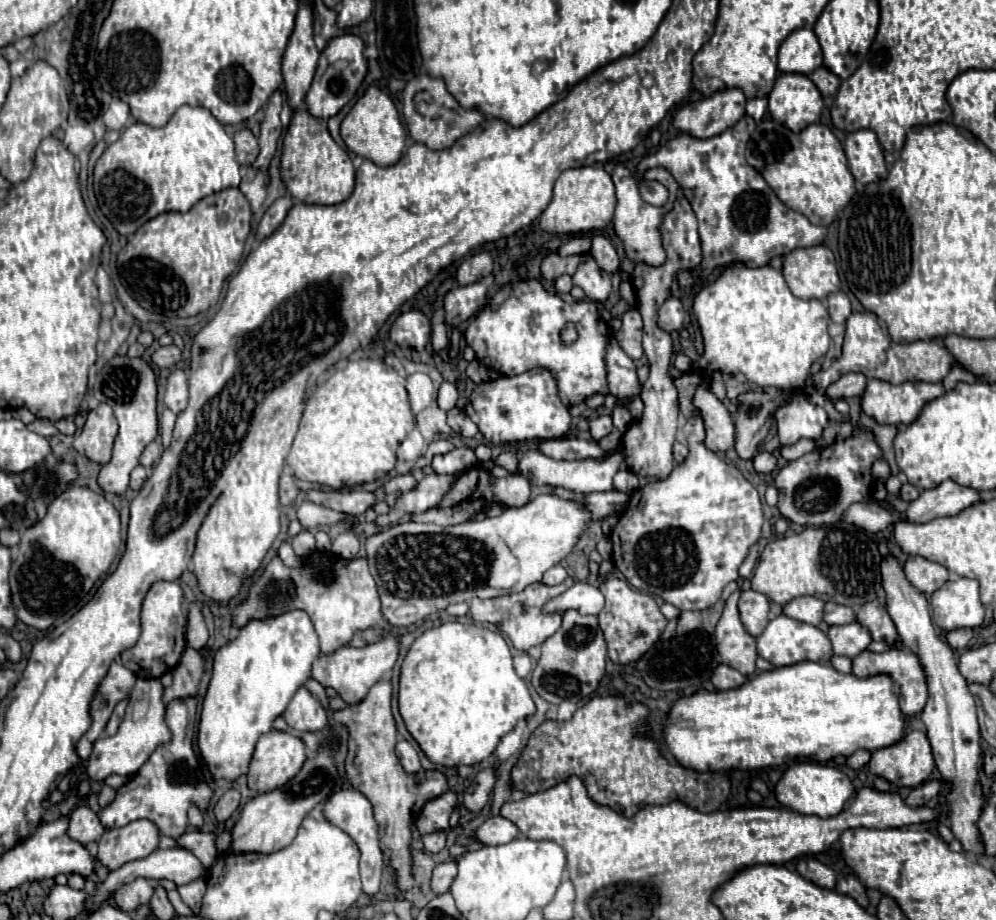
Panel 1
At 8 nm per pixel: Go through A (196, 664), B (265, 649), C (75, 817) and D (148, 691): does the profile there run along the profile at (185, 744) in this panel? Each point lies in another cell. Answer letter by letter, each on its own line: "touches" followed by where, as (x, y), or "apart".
A: touches (180, 697)
B: touches (195, 729)
C: touches (101, 821)
D: touches (158, 744)

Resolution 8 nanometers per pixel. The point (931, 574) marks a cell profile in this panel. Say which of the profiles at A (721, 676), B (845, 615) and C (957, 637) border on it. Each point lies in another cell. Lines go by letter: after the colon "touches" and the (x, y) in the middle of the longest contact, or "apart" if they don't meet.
A: apart
B: apart
C: apart

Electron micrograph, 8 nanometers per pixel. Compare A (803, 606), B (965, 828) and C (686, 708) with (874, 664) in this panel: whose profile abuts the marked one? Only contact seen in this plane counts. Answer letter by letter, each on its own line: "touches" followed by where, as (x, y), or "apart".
A: apart
B: touches (924, 675)
C: touches (892, 689)

